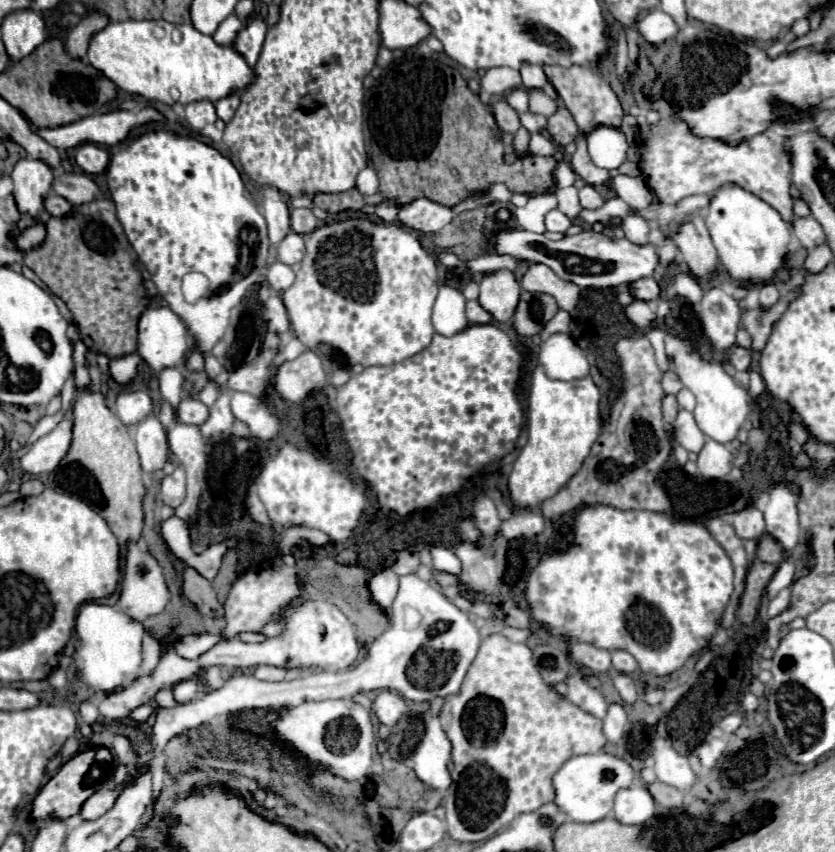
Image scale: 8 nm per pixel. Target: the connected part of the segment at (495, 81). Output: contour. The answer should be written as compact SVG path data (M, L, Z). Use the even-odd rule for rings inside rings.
M492 67L486 69L486 73L480 79L480 89L478 93L488 93L488 95L504 95L508 89L522 87L520 73L510 67Z

